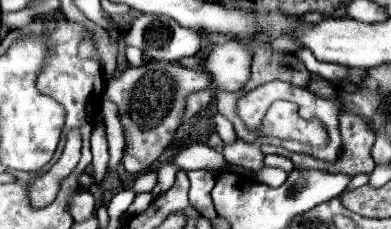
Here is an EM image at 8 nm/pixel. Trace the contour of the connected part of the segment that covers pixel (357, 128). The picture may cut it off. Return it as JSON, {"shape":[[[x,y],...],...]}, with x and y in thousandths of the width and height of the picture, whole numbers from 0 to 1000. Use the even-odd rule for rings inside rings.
{"shape":[[[895,480],[870,489],[870,594],[875,594],[875,664],[859,707],[818,707],[818,699],[777,699],[777,672],[737,672],[737,655],[698,633],[673,633],[675,677],[706,672],[742,690],[757,734],[813,734],[813,742],[844,742],[844,751],[885,751],[895,769],[910,769],[921,751],[946,760],[957,742],[957,699],[946,672],[946,646],[957,629],[957,568],[941,559],[931,515],[916,498],[900,498]]]}

